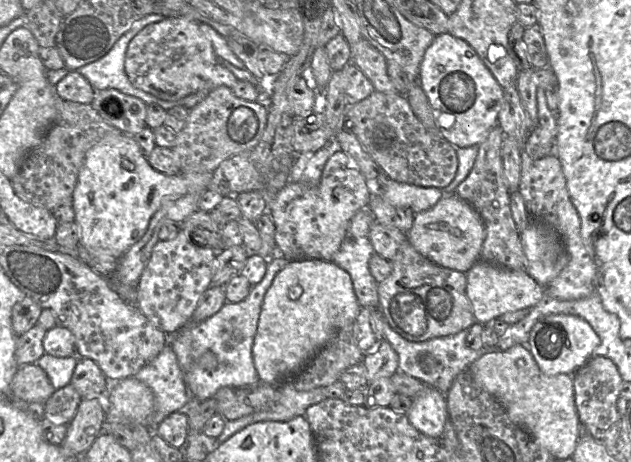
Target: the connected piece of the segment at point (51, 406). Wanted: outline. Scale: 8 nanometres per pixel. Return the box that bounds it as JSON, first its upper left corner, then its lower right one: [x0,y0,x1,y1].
[44,383,82,424]

